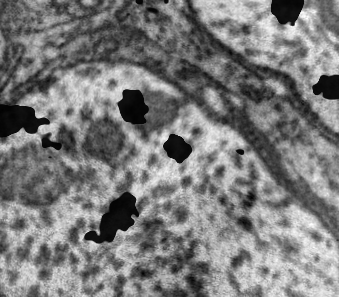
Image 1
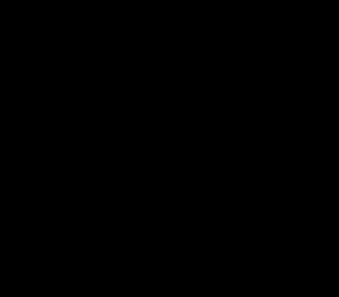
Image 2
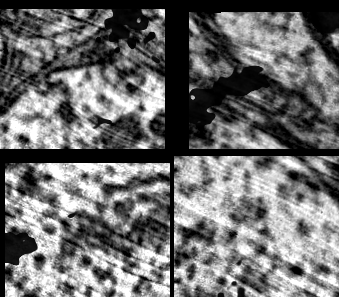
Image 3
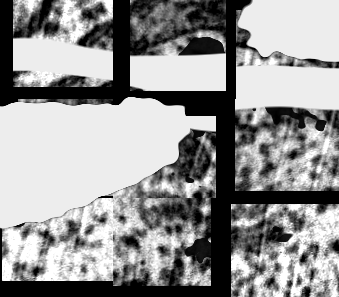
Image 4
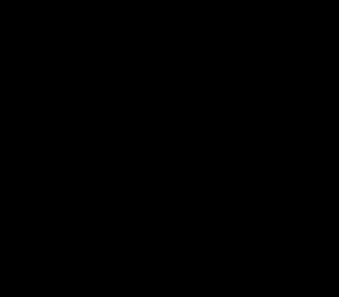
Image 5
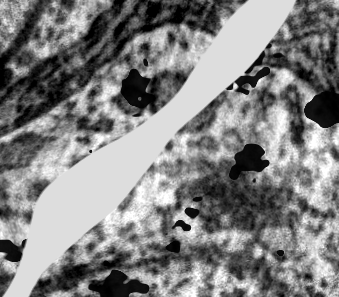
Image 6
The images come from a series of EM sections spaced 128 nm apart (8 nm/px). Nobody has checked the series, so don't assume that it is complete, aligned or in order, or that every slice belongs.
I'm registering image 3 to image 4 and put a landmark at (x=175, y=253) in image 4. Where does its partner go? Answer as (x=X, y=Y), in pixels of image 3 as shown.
(x=155, y=262)

